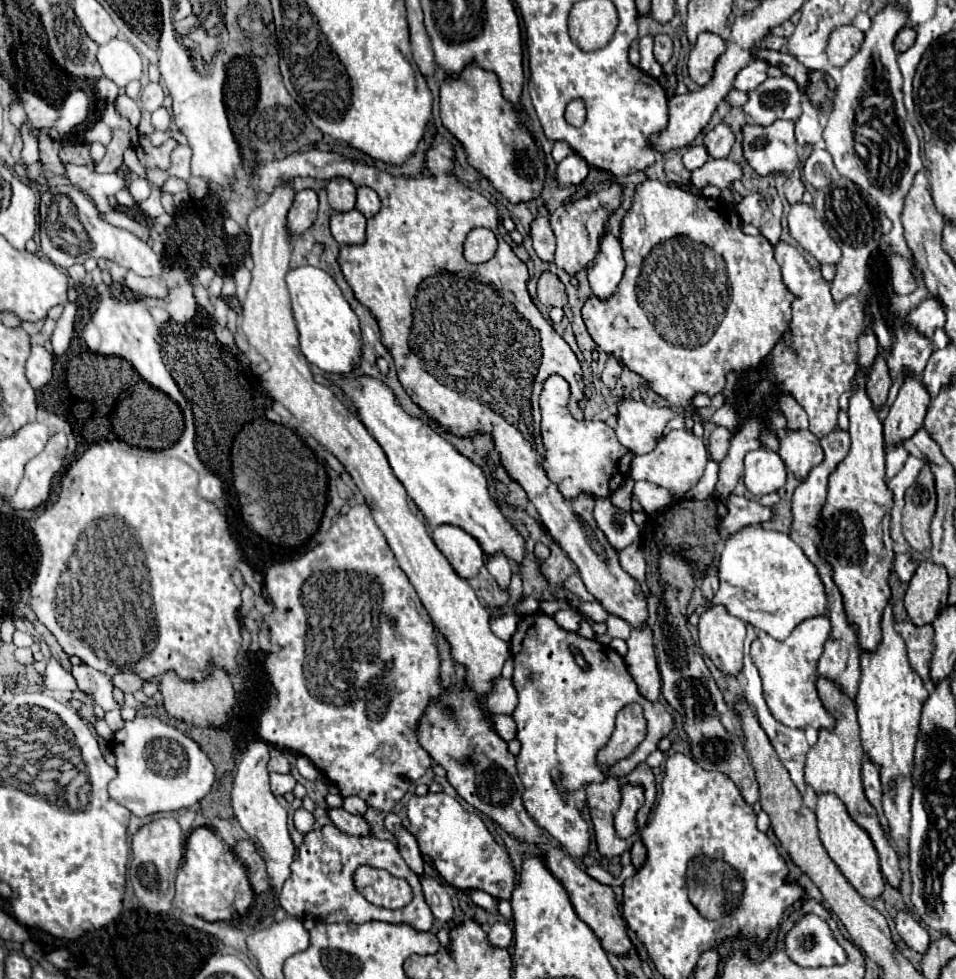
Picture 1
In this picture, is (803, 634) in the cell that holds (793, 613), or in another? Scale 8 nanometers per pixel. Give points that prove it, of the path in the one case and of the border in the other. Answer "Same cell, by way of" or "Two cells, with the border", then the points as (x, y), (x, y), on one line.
Two cells, with the border (758, 633), (768, 634), (769, 638), (784, 641), (802, 621), (812, 619), (812, 617), (827, 616)

